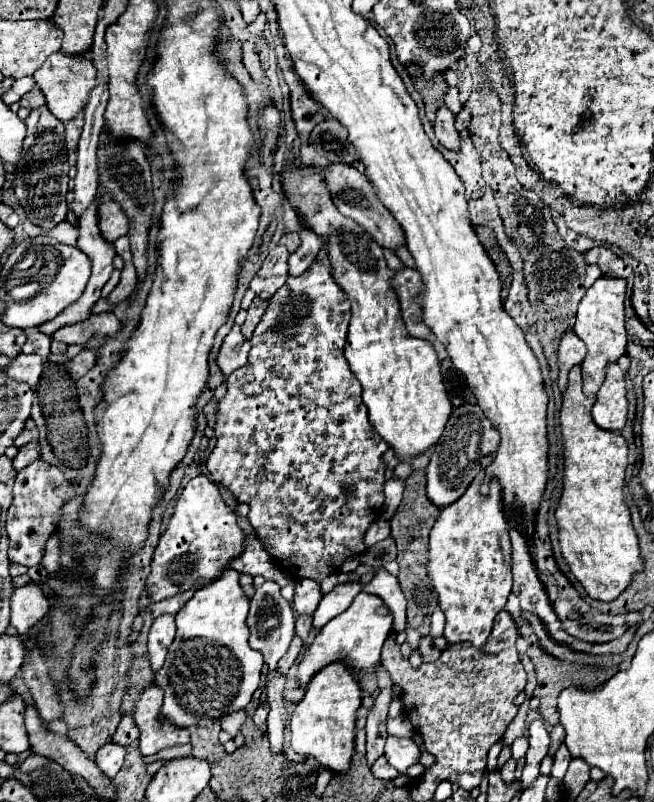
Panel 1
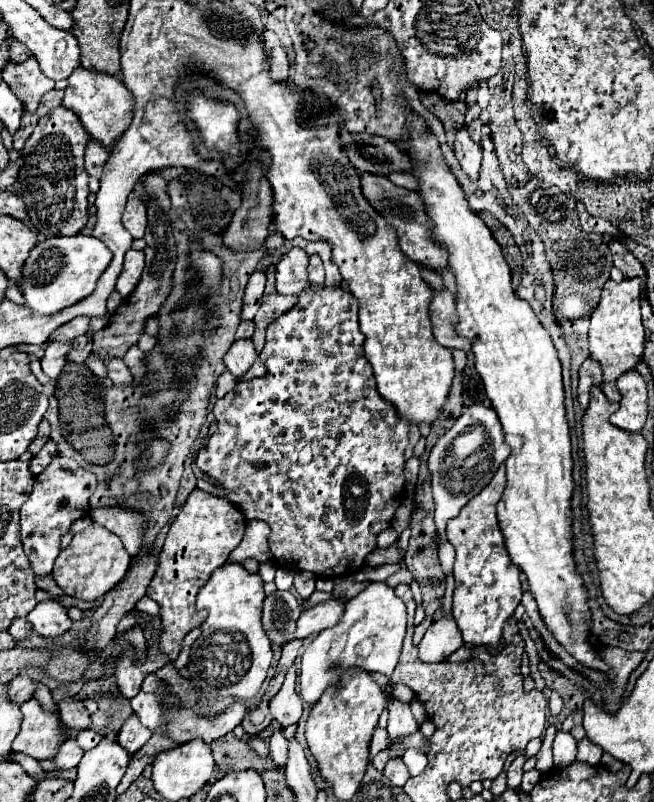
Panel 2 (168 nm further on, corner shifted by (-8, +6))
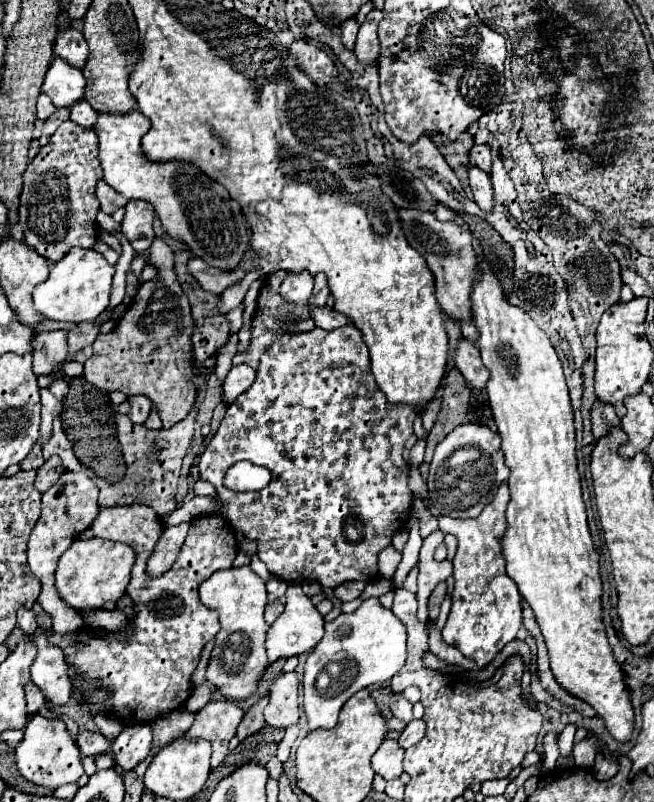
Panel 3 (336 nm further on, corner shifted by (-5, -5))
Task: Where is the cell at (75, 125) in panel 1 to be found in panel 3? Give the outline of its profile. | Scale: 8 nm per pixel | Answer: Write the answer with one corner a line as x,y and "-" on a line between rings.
105,181
97,183
97,197
101,201
101,211
103,213
115,213
115,209
125,207
129,203
129,199
125,199
121,193
117,193
113,187
109,187

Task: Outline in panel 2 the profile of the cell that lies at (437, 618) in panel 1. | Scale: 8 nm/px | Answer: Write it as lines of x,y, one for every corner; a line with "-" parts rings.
474,404
456,420
456,424
436,442
430,452
428,468
432,476
434,504
436,504
436,528
438,528
438,556
444,574
452,574
454,548
446,540
446,522
462,510
462,506
474,498
494,476
498,466
510,456
510,446
504,442
504,432
496,412
488,406

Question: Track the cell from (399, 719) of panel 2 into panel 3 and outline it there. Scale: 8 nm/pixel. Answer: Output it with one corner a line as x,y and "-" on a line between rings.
393,693
391,703
389,703
389,709
391,709
391,713
393,713
395,717
403,719
405,723
409,723
409,721
413,719
413,715
411,715
411,707
413,707
413,705
403,697
403,693

